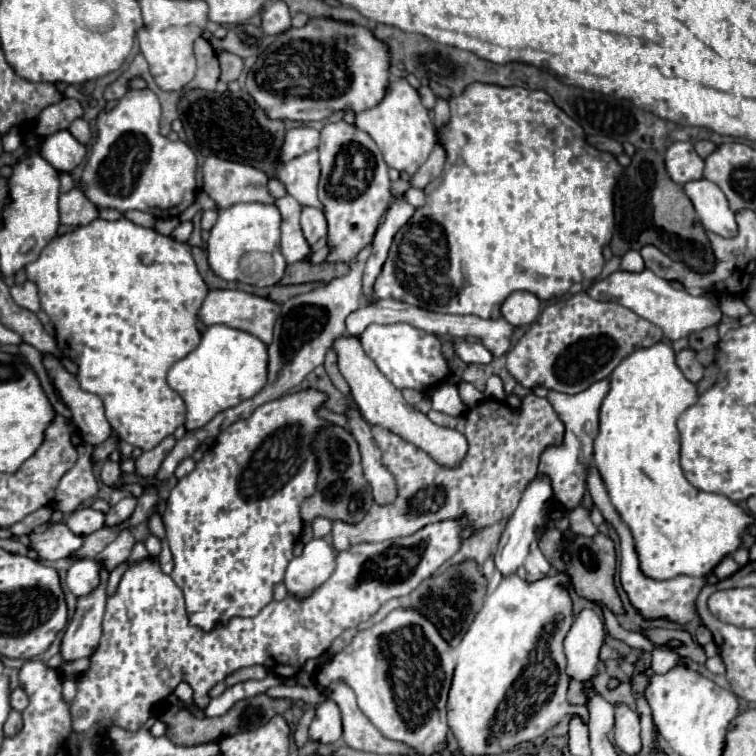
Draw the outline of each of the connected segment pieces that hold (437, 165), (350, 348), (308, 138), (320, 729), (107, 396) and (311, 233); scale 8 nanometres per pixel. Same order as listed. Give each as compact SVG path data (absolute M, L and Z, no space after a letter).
M438 141L436 147L434 147L434 151L432 151L432 155L428 157L428 161L412 175L410 185L424 189L432 179L436 179L436 177L442 173L444 163L446 163L446 151L444 151L442 143Z
M342 335L334 341L334 351L338 355L338 367L340 373L344 375L344 379L350 385L350 395L356 401L356 405L362 411L362 417L370 423L370 425L380 425L390 429L392 433L400 435L402 439L414 443L418 449L426 451L436 463L444 465L444 467L456 467L462 457L468 451L468 443L466 437L460 431L454 431L450 427L442 427L432 423L424 413L420 413L418 409L414 409L412 405L408 405L400 393L400 389L396 389L386 375L382 375L382 371L378 371L376 363L362 351L362 343L358 337L352 335Z
M296 127L286 131L286 139L282 145L282 161L290 161L298 155L304 155L318 147L320 133L312 127Z
M324 701L316 707L316 715L310 723L310 739L316 743L336 743L342 737L340 711L334 701Z
M98 217L84 227L54 237L40 257L26 265L26 275L38 285L42 311L46 311L56 327L60 351L78 365L76 377L80 387L102 399L106 419L122 441L150 451L164 437L172 435L176 427L184 425L186 405L168 387L166 373L176 361L198 347L198 309L208 295L188 243L178 243L128 219L106 221Z
M302 207L302 233L310 245L326 235L326 219L320 209Z

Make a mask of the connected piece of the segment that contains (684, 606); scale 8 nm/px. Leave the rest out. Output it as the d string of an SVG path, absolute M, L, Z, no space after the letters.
M590 467L588 469L588 491L592 495L592 501L596 503L596 507L602 511L604 519L610 521L620 537L620 547L622 547L622 553L620 553L620 583L632 603L632 607L644 617L644 619L666 619L670 623L678 623L678 625L686 625L694 619L696 615L696 599L698 599L698 593L702 591L704 585L708 585L708 577L686 577L686 575L680 575L680 577L674 577L674 579L668 579L668 581L654 581L654 579L648 579L642 575L640 567L638 567L638 555L634 551L634 539L632 539L632 533L630 529L624 525L624 521L618 517L616 509L612 507L610 503L610 497L606 493L606 487L600 479L600 473L596 471L596 467Z

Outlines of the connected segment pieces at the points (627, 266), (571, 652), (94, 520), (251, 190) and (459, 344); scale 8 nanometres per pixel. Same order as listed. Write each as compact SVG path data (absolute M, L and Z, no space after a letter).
M632 249L626 251L624 257L622 257L620 269L624 269L624 271L642 271L644 269L644 261L642 261L640 253L638 251L632 251Z
M582 609L564 639L564 655L568 659L566 673L580 681L592 683L598 675L600 647L604 645L606 629L604 621L594 609Z
M84 507L84 509L76 509L66 519L66 525L76 535L90 535L90 533L98 531L100 527L104 527L104 519L106 519L106 515L102 511L94 511L92 507Z
M208 157L202 165L204 191L214 199L218 209L232 207L236 203L274 203L268 191L268 177L256 167Z
M452 339L454 343L454 349L458 353L458 357L466 363L490 363L494 359L494 355L482 345L482 343L470 343L470 341L464 341L464 339Z

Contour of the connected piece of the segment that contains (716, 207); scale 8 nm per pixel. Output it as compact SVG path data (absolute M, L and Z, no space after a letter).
M698 179L686 183L684 191L694 203L694 209L704 229L720 237L734 237L738 233L734 211L730 209L726 195L716 183L710 183L708 179Z

